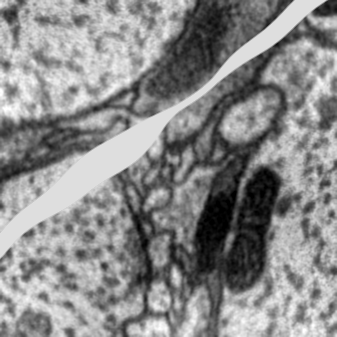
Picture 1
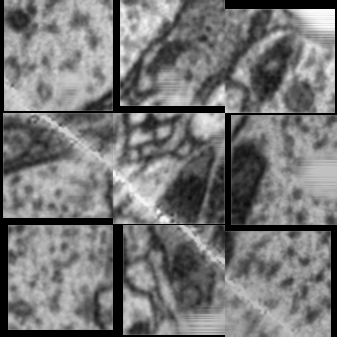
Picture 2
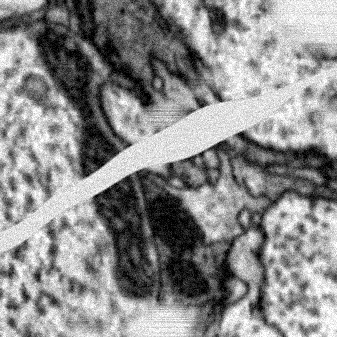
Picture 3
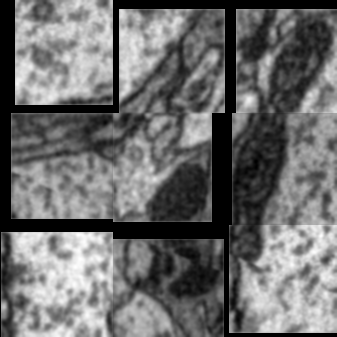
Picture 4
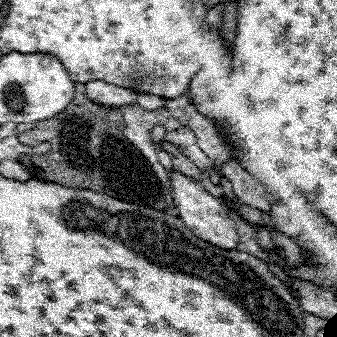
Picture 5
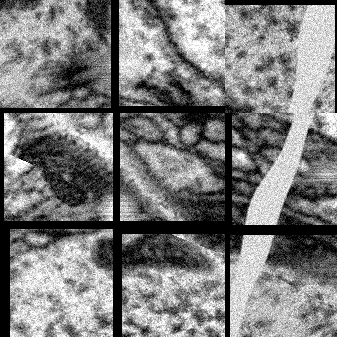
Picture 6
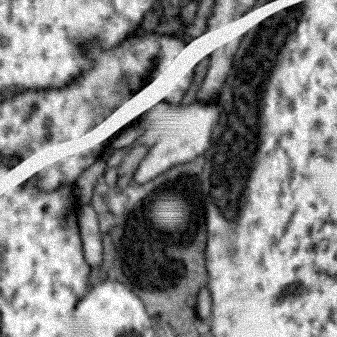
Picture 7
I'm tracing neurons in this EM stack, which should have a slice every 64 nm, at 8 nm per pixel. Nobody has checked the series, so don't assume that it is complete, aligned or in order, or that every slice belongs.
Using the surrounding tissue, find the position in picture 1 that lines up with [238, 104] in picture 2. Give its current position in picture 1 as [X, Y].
[264, 112]

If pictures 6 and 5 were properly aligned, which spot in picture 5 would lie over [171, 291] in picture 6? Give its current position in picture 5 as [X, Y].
[114, 266]

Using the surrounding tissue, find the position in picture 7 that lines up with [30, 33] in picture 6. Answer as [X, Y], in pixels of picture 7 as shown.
[24, 250]

